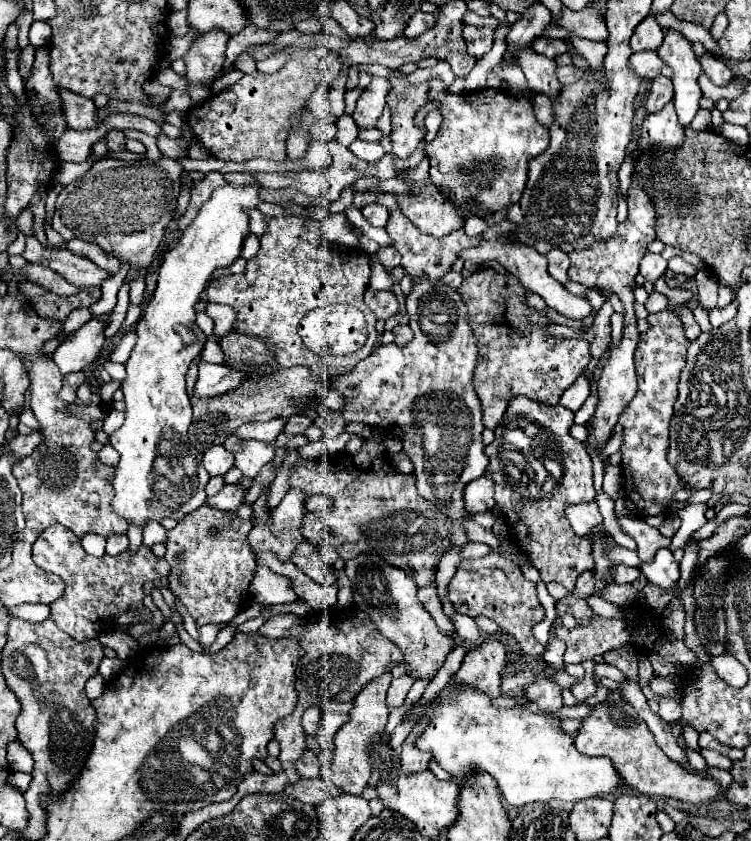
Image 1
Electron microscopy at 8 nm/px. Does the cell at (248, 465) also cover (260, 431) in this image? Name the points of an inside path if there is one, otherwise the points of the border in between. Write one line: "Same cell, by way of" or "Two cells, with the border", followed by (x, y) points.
Two cells, with the border (233, 434), (235, 435), (235, 437), (238, 437), (239, 439), (245, 441), (264, 441), (265, 443), (274, 444)

